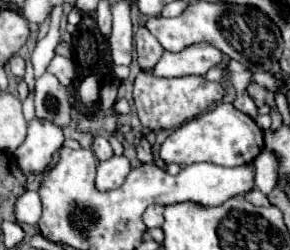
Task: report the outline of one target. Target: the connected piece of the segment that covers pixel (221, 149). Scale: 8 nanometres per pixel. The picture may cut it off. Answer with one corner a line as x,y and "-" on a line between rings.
219,103
215,109
201,113
199,117
183,123
179,129
171,131
169,137
161,143
159,157
169,165
191,165
199,161
237,167
251,163
263,151
263,129
245,113
237,111
231,103

